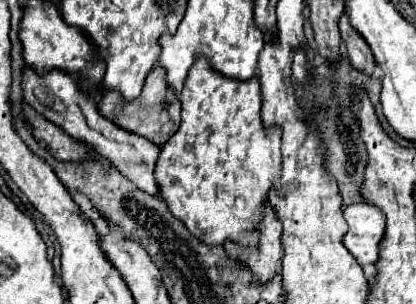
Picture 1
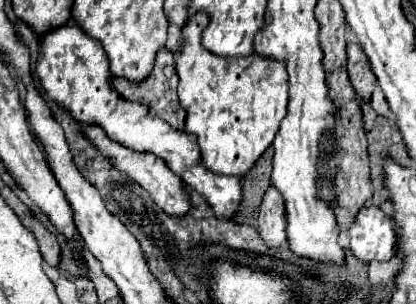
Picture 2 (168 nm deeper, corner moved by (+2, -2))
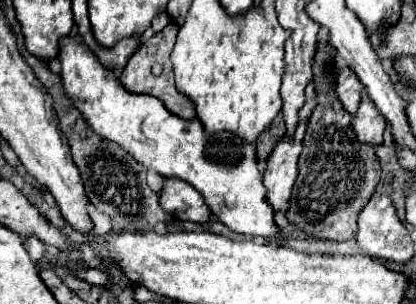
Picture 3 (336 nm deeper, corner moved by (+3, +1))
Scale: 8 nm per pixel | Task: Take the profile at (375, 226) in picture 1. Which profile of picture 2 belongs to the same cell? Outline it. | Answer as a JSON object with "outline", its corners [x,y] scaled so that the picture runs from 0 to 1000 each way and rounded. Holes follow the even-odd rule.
{"outline":[[[877,674],[868,681],[858,727],[834,760],[839,819],[858,852],[892,859],[935,859],[954,832],[954,773],[945,727],[906,681]]]}

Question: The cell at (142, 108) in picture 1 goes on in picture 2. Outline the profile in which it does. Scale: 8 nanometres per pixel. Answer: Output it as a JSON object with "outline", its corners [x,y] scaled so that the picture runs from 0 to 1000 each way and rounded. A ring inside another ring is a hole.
{"outline":[[[387,155],[377,174],[377,201],[373,220],[363,234],[363,247],[334,273],[315,273],[310,260],[296,253],[276,253],[272,260],[276,293],[286,299],[286,313],[296,313],[300,326],[315,332],[334,332],[334,339],[358,339],[358,365],[363,378],[387,385],[392,398],[401,398],[411,418],[421,424],[440,424],[445,418],[445,359],[430,345],[425,332],[425,234],[421,234],[421,181],[401,161]]]}

